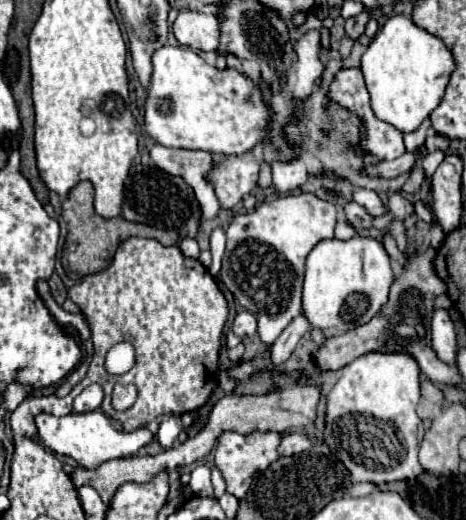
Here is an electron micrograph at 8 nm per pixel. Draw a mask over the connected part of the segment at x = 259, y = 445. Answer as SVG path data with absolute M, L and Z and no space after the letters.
M223 431L217 439L215 449L215 465L223 473L227 491L235 495L237 499L243 499L257 477L257 473L265 471L273 461L277 461L281 455L277 453L277 447L281 443L281 433L277 431L253 431L247 435L241 435L237 431Z

